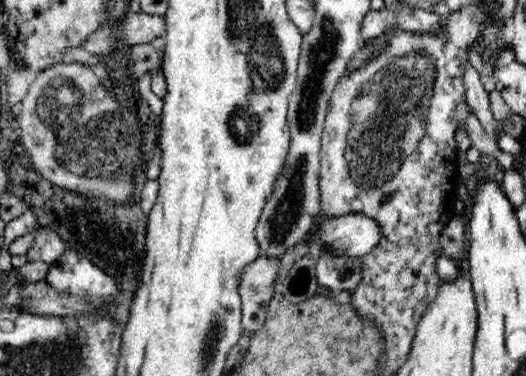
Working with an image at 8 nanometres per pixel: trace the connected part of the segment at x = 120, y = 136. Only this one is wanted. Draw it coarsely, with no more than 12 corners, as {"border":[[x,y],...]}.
{"border":[[89,65],[37,72],[18,139],[58,187],[126,203],[136,109]]}

